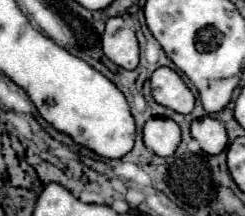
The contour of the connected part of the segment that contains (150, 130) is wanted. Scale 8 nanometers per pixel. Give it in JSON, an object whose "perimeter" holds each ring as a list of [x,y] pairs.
{"perimeter":[[[168,118],[148,120],[142,134],[146,148],[152,150],[156,156],[172,156],[180,142],[180,128],[174,120]]]}

